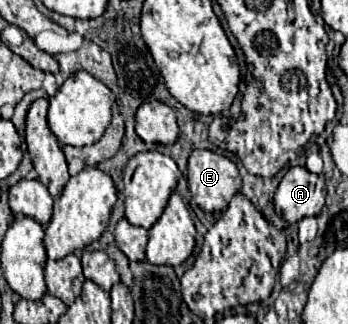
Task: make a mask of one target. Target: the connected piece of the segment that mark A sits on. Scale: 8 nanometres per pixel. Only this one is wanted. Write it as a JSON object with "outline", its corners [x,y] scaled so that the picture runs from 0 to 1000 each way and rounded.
{"outline":[[[833,515],[787,602],[787,645],[816,682],[856,688],[874,670],[914,664],[931,614],[937,577],[925,540],[902,540],[874,515]]]}

